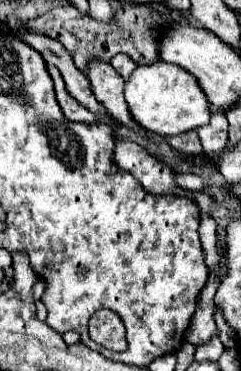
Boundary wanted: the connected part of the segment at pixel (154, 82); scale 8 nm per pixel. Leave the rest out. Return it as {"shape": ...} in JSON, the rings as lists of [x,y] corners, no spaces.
{"shape":[[[158,61],[152,65],[136,67],[130,75],[130,81],[126,83],[124,95],[134,121],[140,123],[146,131],[158,133],[162,137],[192,131],[200,125],[206,125],[210,119],[208,97],[200,89],[194,75],[172,63]]]}

